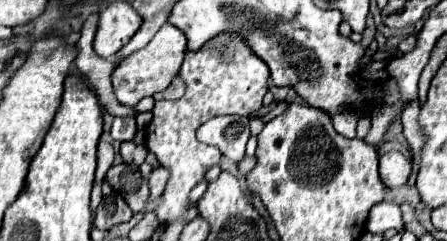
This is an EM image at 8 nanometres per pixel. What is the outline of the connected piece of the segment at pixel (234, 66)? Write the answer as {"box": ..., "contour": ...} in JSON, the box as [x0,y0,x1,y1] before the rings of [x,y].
{"box":[145,34,269,224],"contour":[[[221,34],[221,38],[209,40],[199,52],[185,52],[183,66],[179,70],[187,88],[183,98],[179,100],[157,100],[153,108],[153,120],[147,126],[145,146],[151,150],[159,164],[169,170],[169,180],[163,190],[163,200],[155,208],[159,224],[173,224],[185,222],[187,204],[191,190],[205,180],[205,172],[221,162],[221,150],[215,146],[201,144],[195,138],[197,128],[213,116],[219,114],[239,114],[249,116],[261,110],[263,96],[267,92],[267,78],[269,68],[261,62],[239,36]]]}

